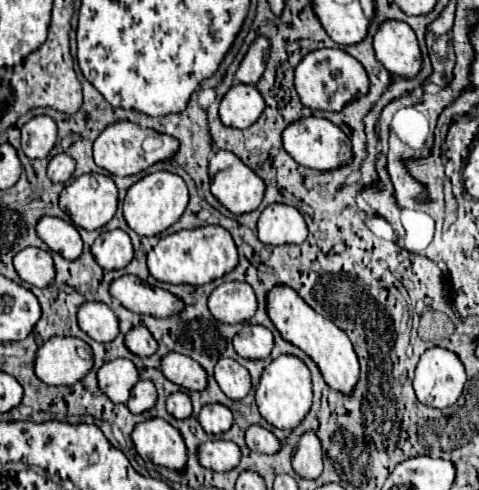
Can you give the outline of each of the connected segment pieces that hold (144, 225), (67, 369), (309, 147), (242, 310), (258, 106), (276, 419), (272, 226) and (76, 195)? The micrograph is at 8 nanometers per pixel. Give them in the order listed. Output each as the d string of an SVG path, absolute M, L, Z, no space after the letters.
M156 171L156 173L144 175L128 189L122 211L130 229L134 229L138 235L150 237L166 231L172 223L176 223L178 217L184 213L186 205L188 205L188 189L184 179L170 171Z
M50 337L34 359L34 373L48 385L74 385L90 367L92 349L76 337Z
M304 117L302 121L294 121L290 123L284 131L282 131L282 143L284 149L300 163L318 171L330 171L330 169L338 169L342 165L346 165L350 161L350 141L348 137L328 119L324 117Z
M222 283L210 293L208 309L222 323L242 323L254 315L256 295L246 283Z
M234 83L220 101L220 121L228 127L246 129L264 111L264 99L254 85Z
M294 355L276 357L268 367L264 367L254 399L260 415L270 425L292 431L304 419L304 415L310 411L310 405L312 405L312 385L310 385L308 367Z
M284 203L268 205L262 211L256 229L258 239L266 245L286 245L286 243L300 245L308 235L302 213Z
M90 173L74 179L60 193L60 209L76 227L100 229L116 213L118 189L106 175Z

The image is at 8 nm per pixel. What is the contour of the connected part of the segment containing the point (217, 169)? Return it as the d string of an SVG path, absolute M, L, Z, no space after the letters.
M216 151L208 167L212 195L234 215L254 211L264 197L264 181L234 153Z

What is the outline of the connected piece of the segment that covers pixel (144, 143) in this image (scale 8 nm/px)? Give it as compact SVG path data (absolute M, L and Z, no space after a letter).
M118 121L108 125L94 141L94 161L98 167L112 175L136 175L158 161L168 161L178 151L178 141L170 135L160 135L152 129L144 129L132 121Z

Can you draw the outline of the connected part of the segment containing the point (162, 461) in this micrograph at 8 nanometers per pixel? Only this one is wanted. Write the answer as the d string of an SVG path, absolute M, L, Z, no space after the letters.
M154 417L142 421L134 427L130 435L136 453L154 465L168 469L182 469L186 463L186 445L180 437L180 431L174 429L168 421Z

